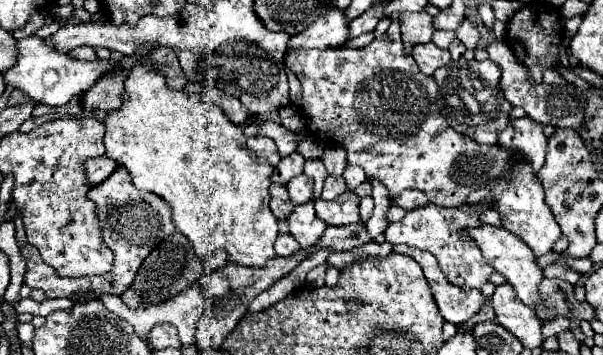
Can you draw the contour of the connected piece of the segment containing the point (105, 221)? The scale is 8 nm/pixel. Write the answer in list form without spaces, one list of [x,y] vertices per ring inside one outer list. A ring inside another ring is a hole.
[[[118,166],[112,172],[112,178],[106,178],[104,182],[92,186],[88,190],[88,200],[96,204],[96,216],[100,222],[100,232],[102,240],[114,254],[114,264],[108,274],[102,276],[92,276],[92,278],[60,278],[52,266],[44,264],[40,258],[40,252],[32,244],[22,244],[20,254],[26,262],[26,274],[24,274],[24,284],[30,288],[40,288],[46,292],[48,298],[74,298],[78,296],[78,302],[86,300],[98,300],[100,294],[124,294],[128,286],[132,284],[136,270],[140,268],[142,260],[166,238],[174,232],[172,224],[172,214],[168,204],[158,198],[156,194],[150,192],[140,192],[130,184],[128,172]]]

